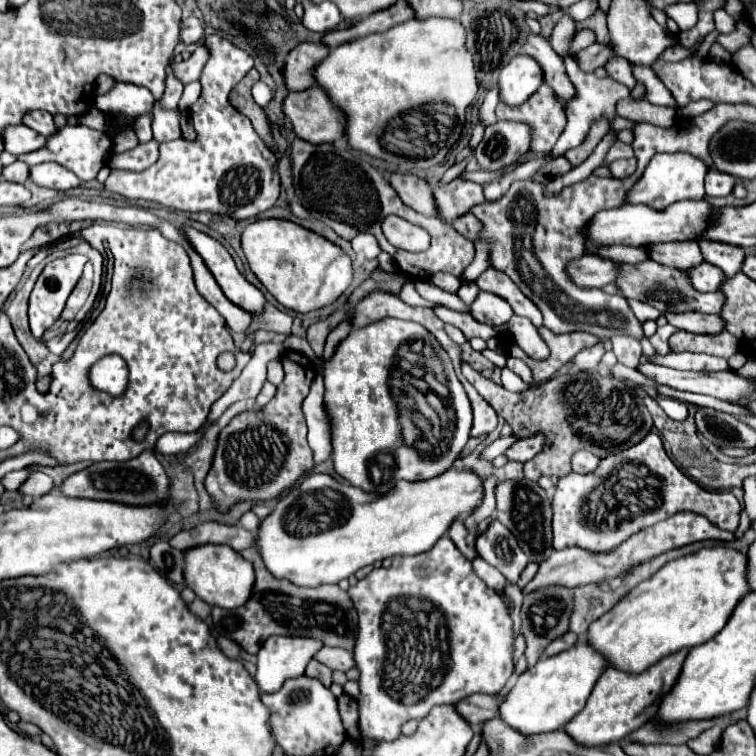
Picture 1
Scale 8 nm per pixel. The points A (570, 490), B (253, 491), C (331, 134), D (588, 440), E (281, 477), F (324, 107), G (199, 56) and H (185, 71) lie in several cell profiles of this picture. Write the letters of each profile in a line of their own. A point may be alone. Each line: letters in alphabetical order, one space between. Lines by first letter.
A
B E
C F
D
G H

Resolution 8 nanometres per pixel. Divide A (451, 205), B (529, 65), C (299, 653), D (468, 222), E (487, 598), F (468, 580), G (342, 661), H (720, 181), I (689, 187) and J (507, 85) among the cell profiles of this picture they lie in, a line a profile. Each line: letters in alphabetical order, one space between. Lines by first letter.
A
B J
C
D
E F
G
H
I

